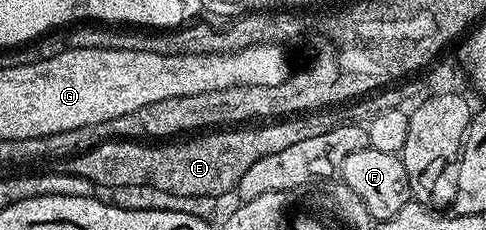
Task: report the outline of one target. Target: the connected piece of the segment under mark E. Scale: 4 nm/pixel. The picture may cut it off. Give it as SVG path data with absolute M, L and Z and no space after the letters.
M401 84L336 108L309 112L304 116L285 116L272 124L257 124L252 128L221 128L216 132L201 132L184 140L169 140L166 146L153 146L157 144L146 144L141 140L103 140L92 150L64 159L61 168L66 174L74 174L104 186L150 182L155 188L175 192L175 196L219 196L230 193L247 168L255 164L255 160L271 152L283 152L283 148L291 148L291 144L299 140L323 136L323 132L331 132L331 128L368 123L379 112L392 106L401 106L408 98L409 90L405 84Z

